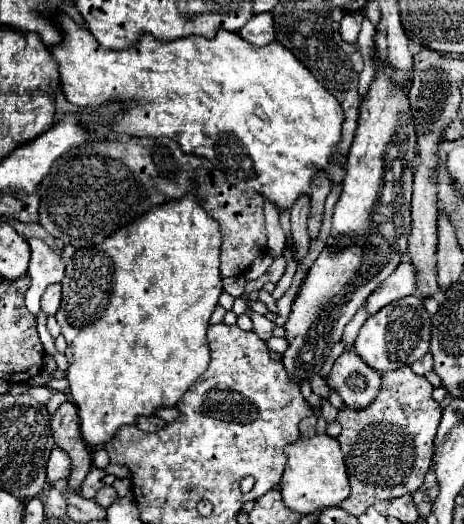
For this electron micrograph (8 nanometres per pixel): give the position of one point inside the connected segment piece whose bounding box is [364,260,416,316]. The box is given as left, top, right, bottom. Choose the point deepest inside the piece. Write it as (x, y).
(401, 283)

